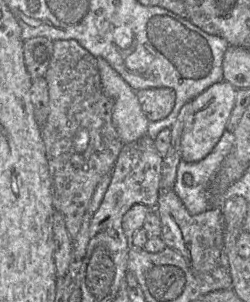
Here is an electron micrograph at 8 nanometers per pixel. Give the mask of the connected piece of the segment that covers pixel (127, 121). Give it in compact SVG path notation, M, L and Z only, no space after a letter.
M97 58L103 92L113 102L112 122L123 144L147 134L148 119L144 115L136 91L101 58Z

